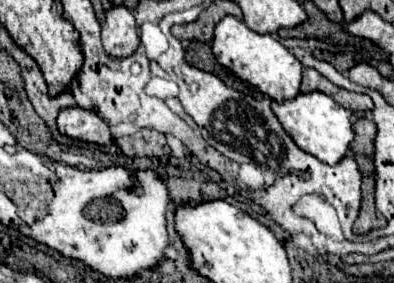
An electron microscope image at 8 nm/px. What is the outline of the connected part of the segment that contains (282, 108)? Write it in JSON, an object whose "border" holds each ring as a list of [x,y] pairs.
{"border":[[[309,92],[309,94],[299,94],[293,100],[285,102],[273,102],[271,104],[273,114],[285,128],[285,132],[291,136],[291,140],[303,150],[313,154],[325,164],[337,164],[345,152],[349,150],[349,144],[353,140],[353,130],[351,130],[351,120],[349,120],[349,110],[341,108],[333,98],[325,96],[323,92]]]}

